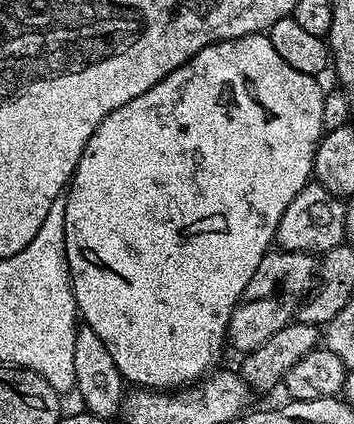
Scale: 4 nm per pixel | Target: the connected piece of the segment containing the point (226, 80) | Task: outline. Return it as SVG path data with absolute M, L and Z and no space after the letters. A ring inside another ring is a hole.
M265 32L247 34L230 40L220 40L203 50L199 50L199 54L195 54L183 66L179 66L179 70L171 70L171 74L167 74L167 78L163 78L163 82L155 82L155 86L151 86L151 90L147 90L147 94L139 94L139 98L131 98L131 102L119 106L119 110L111 110L111 114L107 114L107 118L103 118L103 122L99 122L95 134L91 134L83 154L77 160L77 169L73 171L73 179L69 181L68 189L64 193L65 245L67 246L69 277L73 283L73 293L80 319L85 326L95 331L106 344L107 350L110 351L111 358L114 359L115 366L121 371L121 376L125 382L138 388L150 390L180 390L200 381L216 365L213 363L220 358L221 347L224 349L227 344L231 314L237 303L241 301L243 290L247 290L247 282L251 282L251 274L255 274L255 270L259 270L259 262L263 262L265 253L270 251L277 235L279 218L283 218L283 210L287 210L287 206L291 206L295 194L299 194L306 184L310 183L313 175L313 159L317 153L317 143L321 141L323 135L321 123L323 122L323 102L325 101L325 92L317 83L319 83L318 77L299 74L299 70L287 66L287 62L283 62L283 58L279 58L275 46L271 46L269 37Z

